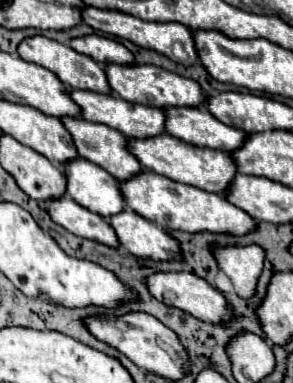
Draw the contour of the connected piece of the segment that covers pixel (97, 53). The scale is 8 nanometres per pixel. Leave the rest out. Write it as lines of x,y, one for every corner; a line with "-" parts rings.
87,35
87,37
77,37
71,41
71,47
77,53
83,53
91,57
93,61
99,61
101,65
133,65
135,57
129,49
125,49
119,41
111,37
101,37
101,35

